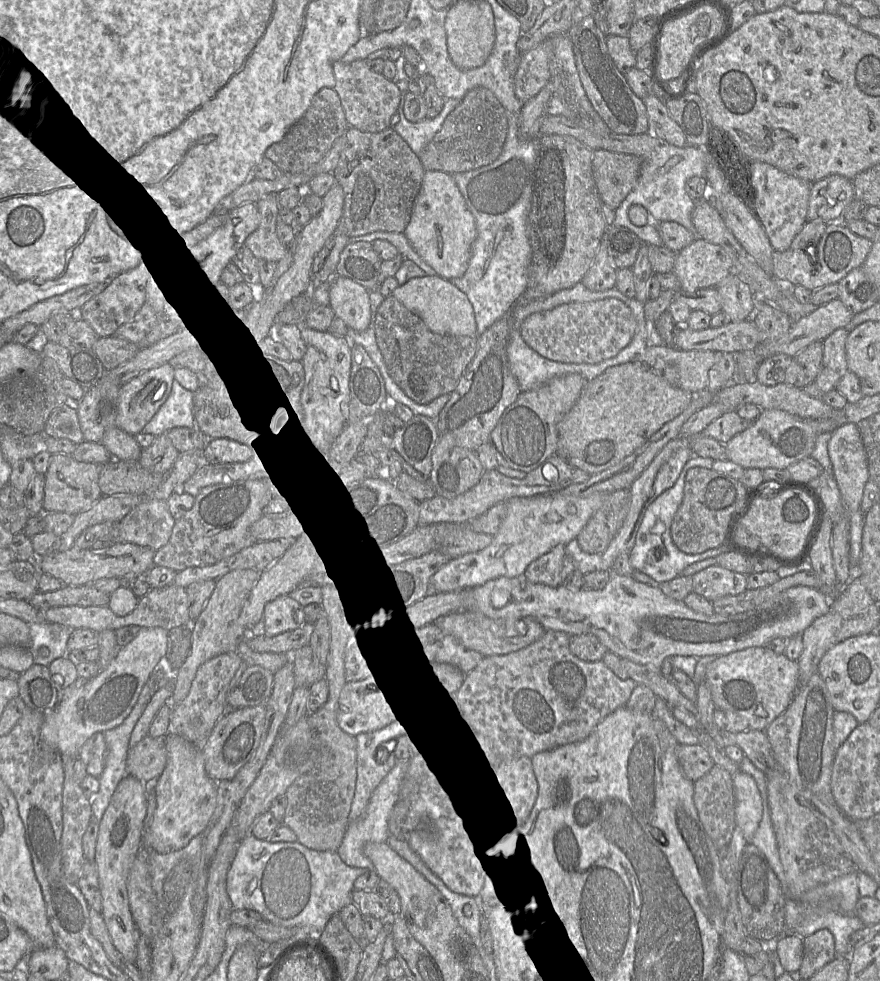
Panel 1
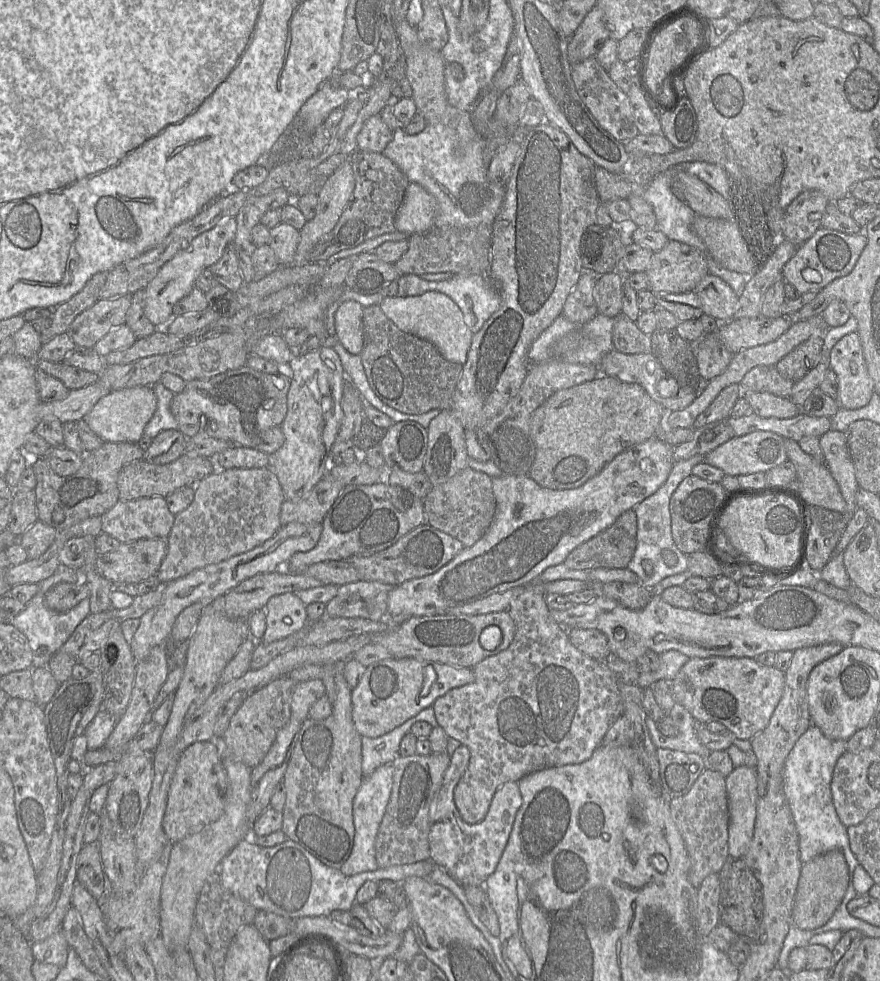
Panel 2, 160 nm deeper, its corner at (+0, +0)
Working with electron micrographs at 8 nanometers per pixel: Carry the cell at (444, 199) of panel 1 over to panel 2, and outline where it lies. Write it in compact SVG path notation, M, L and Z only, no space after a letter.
M410 183L395 216L395 228L407 236L434 227L436 199L417 183Z

